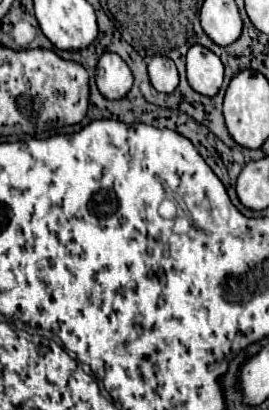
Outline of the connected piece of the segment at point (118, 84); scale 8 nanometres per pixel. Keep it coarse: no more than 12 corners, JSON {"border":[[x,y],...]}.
{"border":[[102,53],[96,85],[106,99],[132,87],[132,71],[116,53]]}

